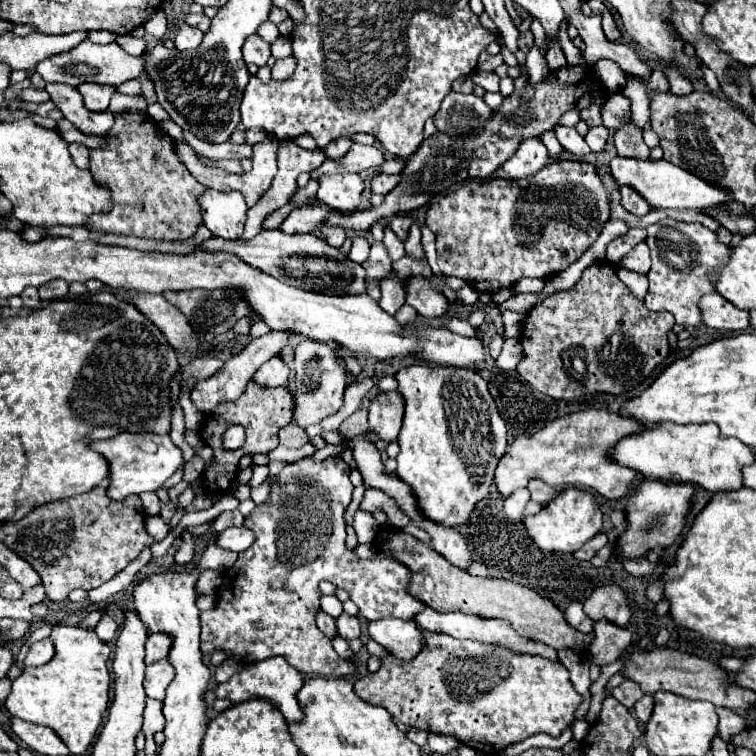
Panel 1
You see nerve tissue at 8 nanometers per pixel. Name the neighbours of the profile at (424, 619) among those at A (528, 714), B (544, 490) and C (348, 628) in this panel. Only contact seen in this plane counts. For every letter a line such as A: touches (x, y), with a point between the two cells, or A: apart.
A: touches (491, 643)
B: apart
C: apart

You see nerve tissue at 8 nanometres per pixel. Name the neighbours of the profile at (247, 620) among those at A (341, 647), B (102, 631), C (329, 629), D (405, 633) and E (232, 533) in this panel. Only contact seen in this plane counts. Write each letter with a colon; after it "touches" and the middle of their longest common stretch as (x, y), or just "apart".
A: touches (337, 652)
B: apart
C: touches (319, 627)
D: touches (392, 616)
E: touches (254, 535)

